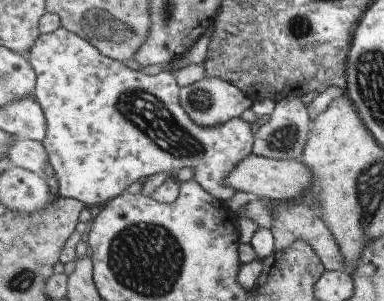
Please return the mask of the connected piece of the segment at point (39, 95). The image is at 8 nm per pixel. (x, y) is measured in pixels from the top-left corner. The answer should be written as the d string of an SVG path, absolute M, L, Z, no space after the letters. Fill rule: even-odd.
M63 26L55 32L41 34L34 44L30 63L37 73L34 94L43 107L47 125L42 143L59 184L58 196L82 200L87 206L105 204L125 193L133 182L142 182L159 173L173 175L181 168L192 168L193 180L219 200L227 202L237 194L238 190L229 186L226 179L253 154L255 133L249 123L238 117L216 127L197 124L181 104L182 88L176 79L177 72L149 76L132 70L103 56L96 45Z

